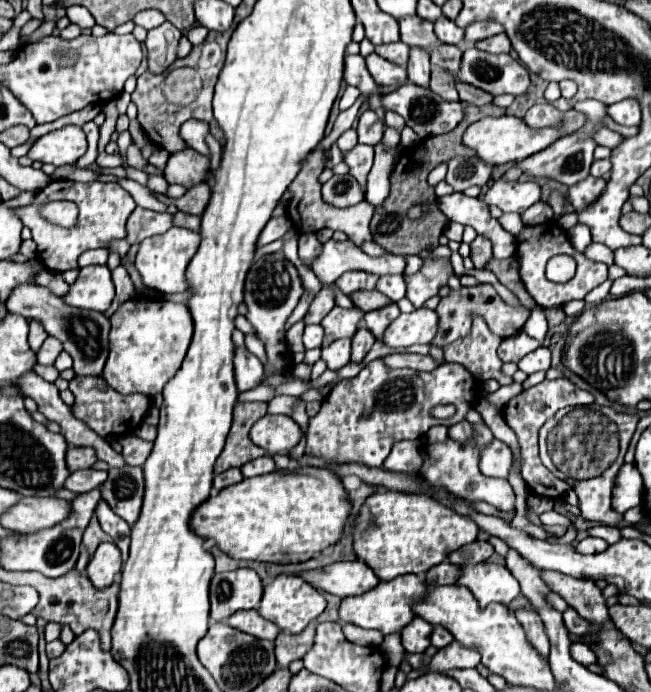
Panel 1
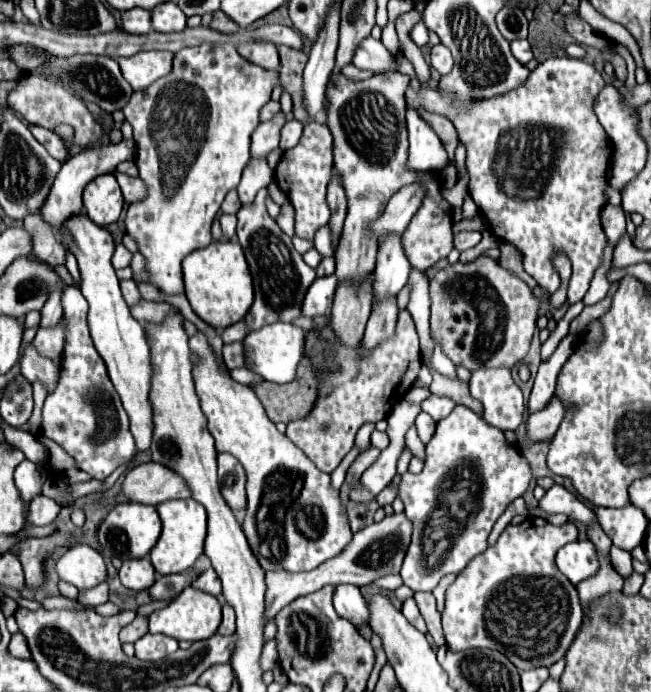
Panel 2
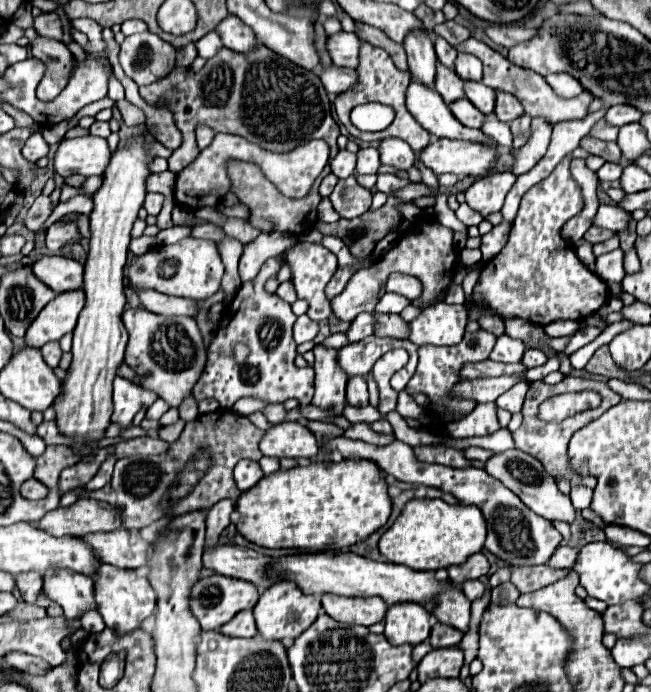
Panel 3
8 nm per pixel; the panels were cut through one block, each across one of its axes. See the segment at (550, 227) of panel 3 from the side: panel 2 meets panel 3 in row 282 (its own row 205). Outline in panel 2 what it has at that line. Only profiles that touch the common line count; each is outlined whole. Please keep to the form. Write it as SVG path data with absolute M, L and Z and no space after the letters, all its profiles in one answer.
M548 58L546 62L538 64L538 68L530 74L530 78L516 90L504 94L504 96L498 96L498 98L490 98L490 100L478 100L478 102L472 102L468 104L468 110L464 106L456 106L452 102L450 96L446 94L440 94L438 88L430 88L430 86L420 86L420 90L414 90L414 88L408 88L406 92L406 100L408 100L408 106L424 106L426 110L432 110L432 112L438 112L438 114L444 114L446 118L450 118L454 124L456 124L456 130L458 130L458 136L460 136L460 142L466 144L466 170L468 170L468 176L470 176L470 182L468 182L468 190L470 190L470 196L474 200L474 204L482 210L484 218L488 220L490 224L490 230L494 232L494 236L498 236L500 240L504 242L510 242L514 244L522 254L524 254L524 270L538 282L540 288L548 290L550 294L558 290L560 286L560 276L552 264L554 256L556 254L566 254L572 262L572 278L570 278L570 288L568 288L568 302L574 304L578 300L584 298L588 286L590 286L590 280L594 276L594 270L600 266L600 258L602 258L602 248L606 244L606 234L602 230L602 224L600 224L600 210L606 206L606 188L608 188L608 180L606 180L606 174L608 174L608 166L610 166L610 160L614 156L614 144L610 140L610 136L606 134L606 130L602 128L602 124L598 122L596 114L594 114L594 102L596 102L596 94L606 86L602 74L588 62L584 60L578 60L578 58Z

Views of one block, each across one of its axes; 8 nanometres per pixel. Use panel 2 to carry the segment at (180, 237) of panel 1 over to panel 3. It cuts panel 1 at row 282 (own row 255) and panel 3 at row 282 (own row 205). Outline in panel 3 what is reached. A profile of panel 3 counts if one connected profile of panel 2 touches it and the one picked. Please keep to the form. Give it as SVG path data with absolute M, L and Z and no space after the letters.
M186 238L176 244L156 246L144 256L134 258L128 270L128 280L138 288L152 288L168 296L180 296L190 300L206 300L220 290L220 280L224 276L224 264L220 260L218 246L210 240Z

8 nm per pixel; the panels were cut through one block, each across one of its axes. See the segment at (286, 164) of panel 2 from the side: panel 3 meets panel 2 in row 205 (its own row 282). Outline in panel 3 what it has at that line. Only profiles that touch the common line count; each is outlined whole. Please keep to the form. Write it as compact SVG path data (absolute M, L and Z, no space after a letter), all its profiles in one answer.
M298 242L286 252L286 264L292 268L292 282L296 296L308 300L308 316L316 322L330 318L332 308L326 300L324 288L338 268L338 260L320 244Z

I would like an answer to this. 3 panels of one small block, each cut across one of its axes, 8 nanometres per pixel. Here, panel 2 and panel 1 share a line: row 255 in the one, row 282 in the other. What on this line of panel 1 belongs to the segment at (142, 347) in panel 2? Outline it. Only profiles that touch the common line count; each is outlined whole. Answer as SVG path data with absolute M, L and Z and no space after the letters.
M88 266L80 268L76 282L70 286L68 294L62 296L74 308L106 312L114 298L114 284L108 266Z

